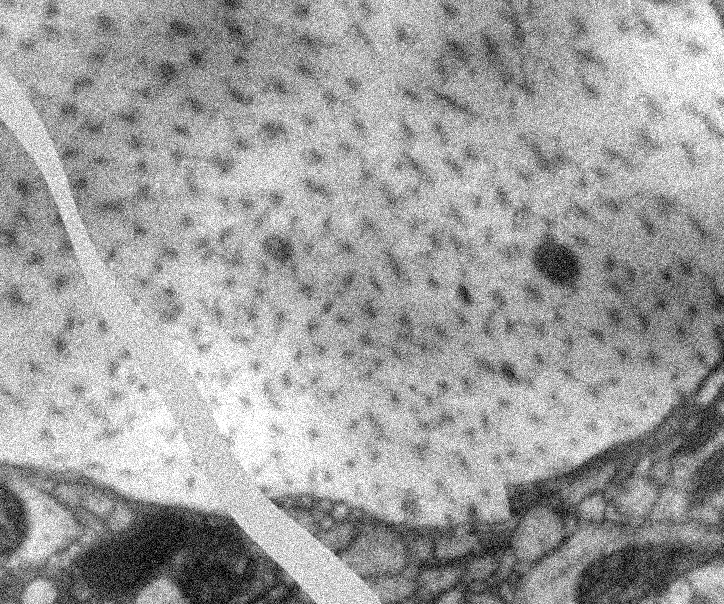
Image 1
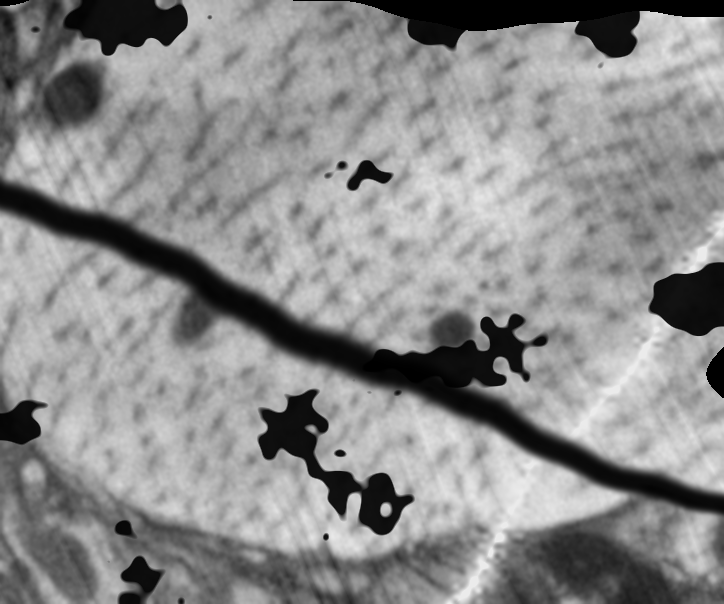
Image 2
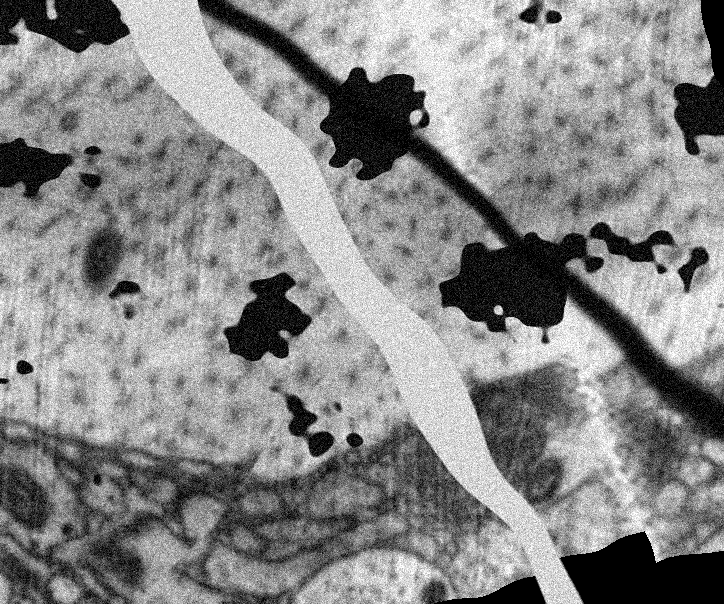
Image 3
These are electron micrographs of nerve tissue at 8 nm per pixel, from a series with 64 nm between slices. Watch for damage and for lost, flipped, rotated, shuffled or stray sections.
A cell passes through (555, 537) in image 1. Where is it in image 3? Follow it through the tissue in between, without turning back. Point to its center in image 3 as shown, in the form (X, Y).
(202, 518)

